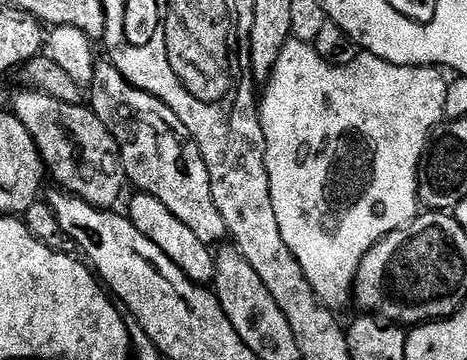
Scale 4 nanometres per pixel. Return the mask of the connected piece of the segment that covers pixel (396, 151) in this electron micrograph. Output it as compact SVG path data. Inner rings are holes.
M292 39L285 43L285 47L281 47L281 55L277 55L277 63L273 67L271 77L262 86L261 100L258 102L259 118L265 135L265 164L269 177L269 195L273 201L273 215L277 215L277 227L281 227L281 239L285 239L285 247L289 247L297 263L301 263L301 271L305 279L309 279L320 302L332 310L339 311L346 301L352 300L355 273L365 254L378 241L385 239L385 235L405 227L421 212L419 167L423 163L433 134L440 128L445 117L443 108L449 81L442 75L444 76L435 67L394 65L385 59L377 59L377 55L365 52L360 52L359 56L353 59L353 63L348 65L330 65L317 55L314 44Z

